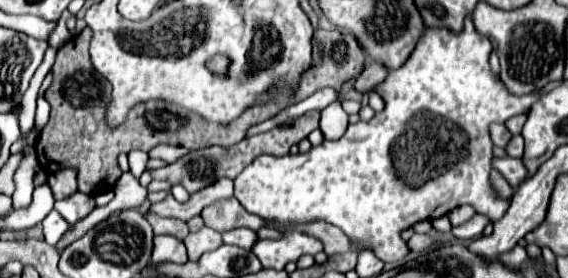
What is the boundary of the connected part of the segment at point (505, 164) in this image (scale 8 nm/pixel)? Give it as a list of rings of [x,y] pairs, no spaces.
[[[512,157],[494,159],[492,167],[498,169],[508,179],[508,183],[512,187],[518,187],[526,179],[526,175],[528,175],[528,169],[526,169],[526,165],[524,165],[522,159],[512,159]]]

